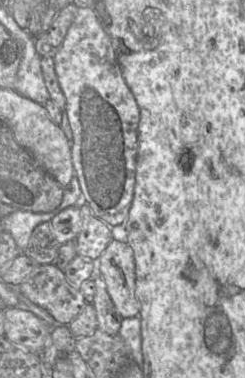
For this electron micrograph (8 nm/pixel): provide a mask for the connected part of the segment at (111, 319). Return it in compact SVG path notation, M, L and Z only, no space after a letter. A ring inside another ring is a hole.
M95 273L90 279L94 280L96 287L93 305L96 311L97 326L108 335L118 335L123 318L117 312L103 278Z

